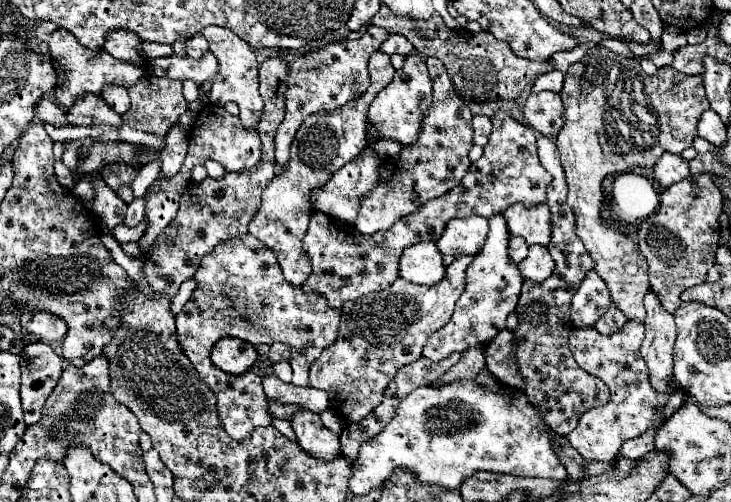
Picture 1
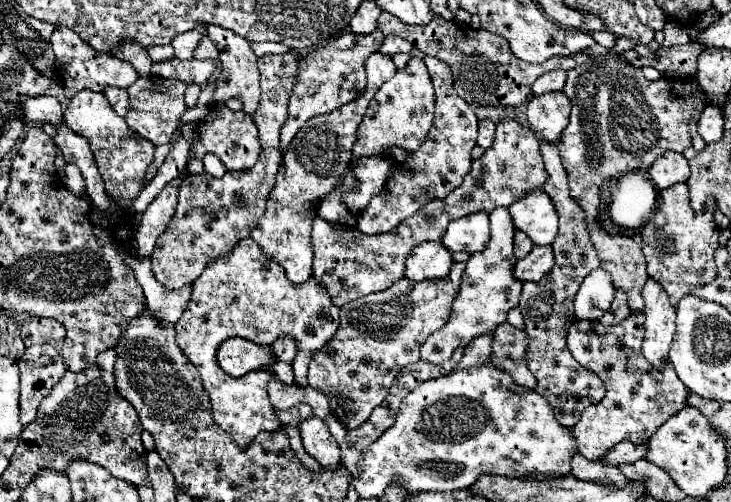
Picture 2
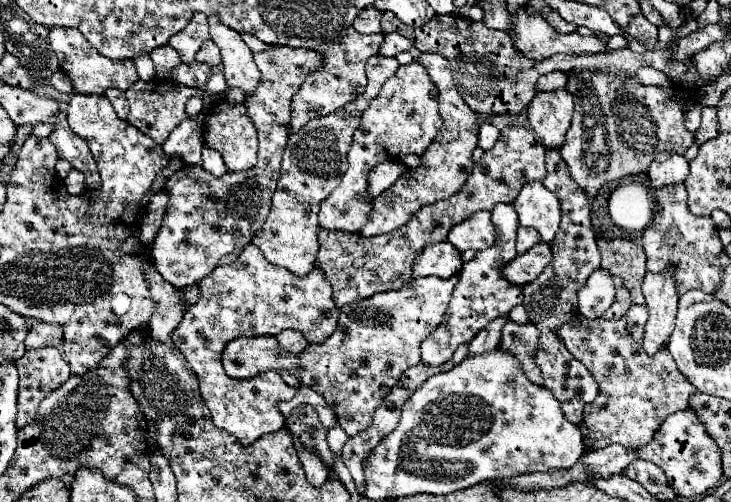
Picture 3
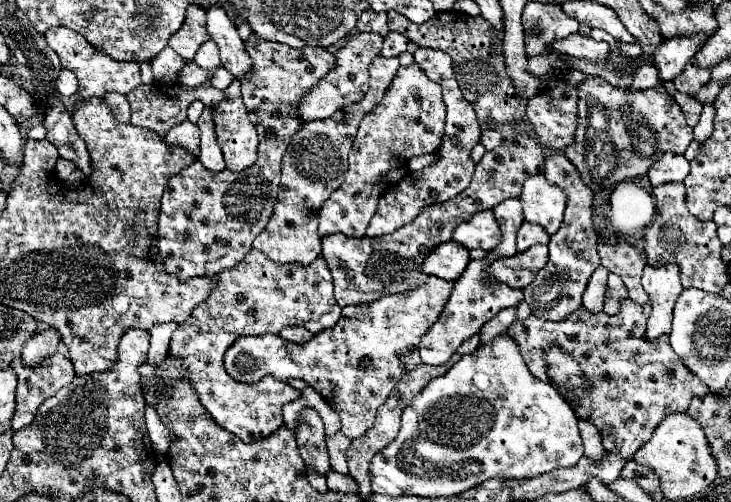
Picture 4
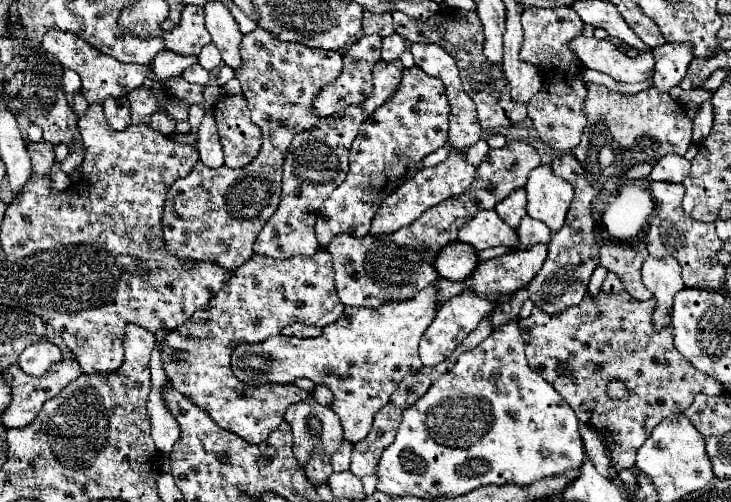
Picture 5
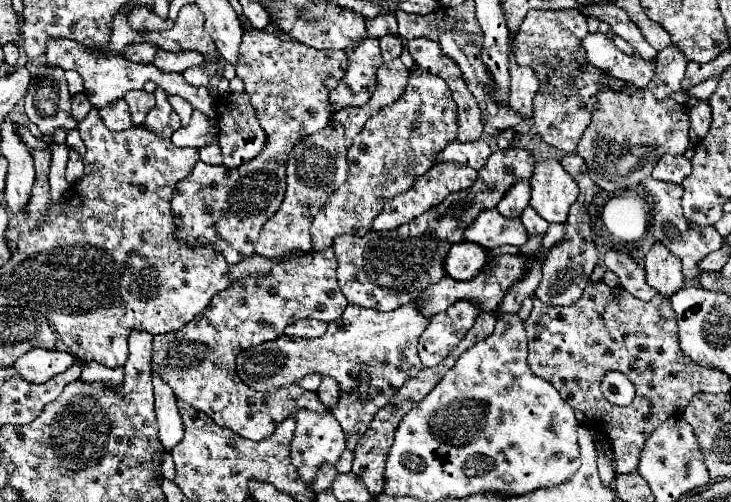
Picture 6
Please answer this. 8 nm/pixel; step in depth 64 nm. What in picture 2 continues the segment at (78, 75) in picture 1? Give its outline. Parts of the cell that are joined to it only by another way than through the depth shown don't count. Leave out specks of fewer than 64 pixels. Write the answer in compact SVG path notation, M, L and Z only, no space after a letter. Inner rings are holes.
M56 28L52 38L50 38L56 62L54 62L54 70L62 80L64 86L64 96L72 98L76 92L88 88L94 92L102 92L106 86L116 86L116 88L128 88L130 84L134 84L138 80L138 74L134 70L132 64L118 60L110 54L100 54L94 48L90 48L88 44L84 44L80 40L80 36L68 28Z

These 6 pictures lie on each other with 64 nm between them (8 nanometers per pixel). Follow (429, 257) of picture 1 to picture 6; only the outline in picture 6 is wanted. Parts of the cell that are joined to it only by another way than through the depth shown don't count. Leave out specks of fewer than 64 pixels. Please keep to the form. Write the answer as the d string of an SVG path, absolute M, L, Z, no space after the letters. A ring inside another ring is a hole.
M460 242L448 250L444 272L454 280L472 280L488 262L488 252L472 242Z

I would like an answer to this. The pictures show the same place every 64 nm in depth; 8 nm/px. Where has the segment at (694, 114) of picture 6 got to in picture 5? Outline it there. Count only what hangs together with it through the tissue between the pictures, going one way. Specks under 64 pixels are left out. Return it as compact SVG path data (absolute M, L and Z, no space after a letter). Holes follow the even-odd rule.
M704 102L694 118L694 136L692 140L694 142L702 142L708 134L710 134L710 128L712 128L712 104L710 102Z

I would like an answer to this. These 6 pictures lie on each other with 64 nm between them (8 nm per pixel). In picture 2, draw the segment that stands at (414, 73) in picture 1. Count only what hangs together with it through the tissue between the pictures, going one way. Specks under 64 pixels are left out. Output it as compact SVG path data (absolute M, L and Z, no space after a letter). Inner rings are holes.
M410 58L410 62L400 68L394 78L390 78L388 82L384 82L384 86L376 92L376 96L372 98L366 118L358 128L358 140L354 146L354 160L352 164L356 164L362 156L382 156L386 146L404 146L404 150L414 152L420 148L420 144L424 142L428 130L432 128L432 118L434 118L434 88L432 88L432 80L428 74L428 68L424 64L422 58Z

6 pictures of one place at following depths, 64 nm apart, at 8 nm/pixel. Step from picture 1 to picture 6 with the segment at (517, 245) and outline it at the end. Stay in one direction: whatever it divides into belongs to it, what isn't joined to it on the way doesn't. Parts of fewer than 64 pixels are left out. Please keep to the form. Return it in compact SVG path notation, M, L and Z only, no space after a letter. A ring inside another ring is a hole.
M530 206L524 210L520 222L524 224L528 236L544 236L546 230L548 230L548 222L542 220L542 218L536 214L536 210L532 210Z

